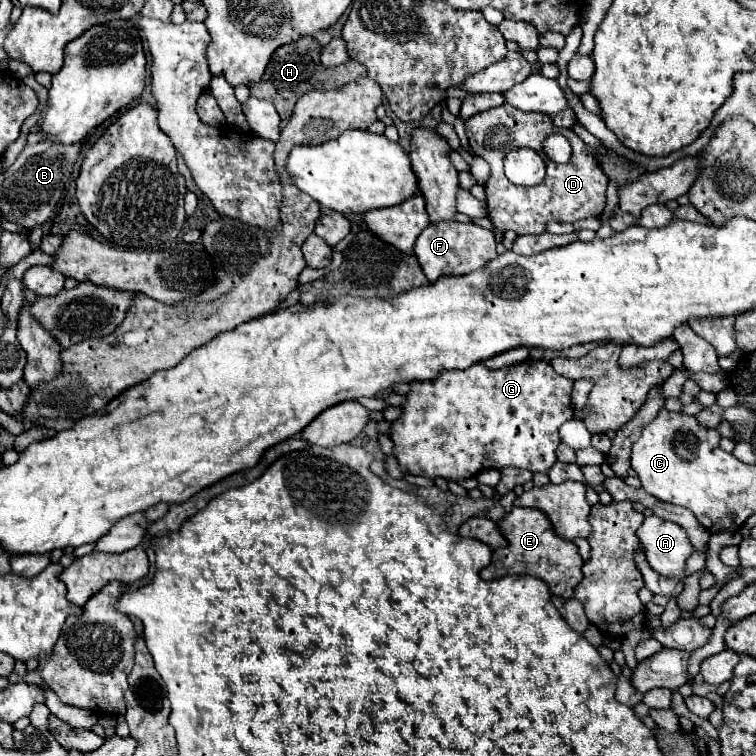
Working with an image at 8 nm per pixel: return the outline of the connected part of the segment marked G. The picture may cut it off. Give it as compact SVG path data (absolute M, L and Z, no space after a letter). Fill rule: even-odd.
M527 359L519 365L511 365L511 367L505 367L505 369L487 369L483 363L475 363L471 365L469 369L465 371L441 371L437 379L433 381L417 381L411 385L411 391L407 395L407 403L403 405L403 415L393 421L393 433L391 433L391 439L395 443L395 455L397 455L397 461L401 465L401 469L407 469L411 475L425 475L429 479L435 479L435 477L445 477L445 479L453 479L453 481L459 481L459 479L467 479L467 477L475 477L477 471L483 471L483 469L499 469L499 467L521 467L521 469L529 469L529 471L541 471L541 473L547 473L553 463L557 461L555 457L555 449L557 445L561 443L559 439L559 427L569 421L573 417L573 407L571 407L571 389L573 389L573 381L567 379L567 377L561 377L559 373L555 373L555 369L551 367L549 361L533 361L533 359Z

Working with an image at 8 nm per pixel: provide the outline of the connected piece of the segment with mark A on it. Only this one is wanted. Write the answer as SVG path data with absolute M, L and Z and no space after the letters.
M651 515L637 529L637 537L641 539L649 565L659 575L685 577L685 561L693 553L693 545L681 525Z

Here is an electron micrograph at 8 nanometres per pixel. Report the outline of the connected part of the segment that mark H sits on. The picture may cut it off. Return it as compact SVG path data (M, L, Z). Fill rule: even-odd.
M301 37L299 43L281 45L271 55L271 61L269 61L269 65L267 65L261 81L249 85L251 95L271 101L275 105L277 113L281 115L281 119L285 121L285 119L291 117L297 99L301 95L305 95L307 91L313 91L313 89L337 89L337 87L343 87L345 83L355 81L357 77L361 77L361 75L367 73L367 67L359 65L355 59L349 59L347 63L343 63L339 67L327 69L319 61L319 51L321 51L321 45L313 37Z

